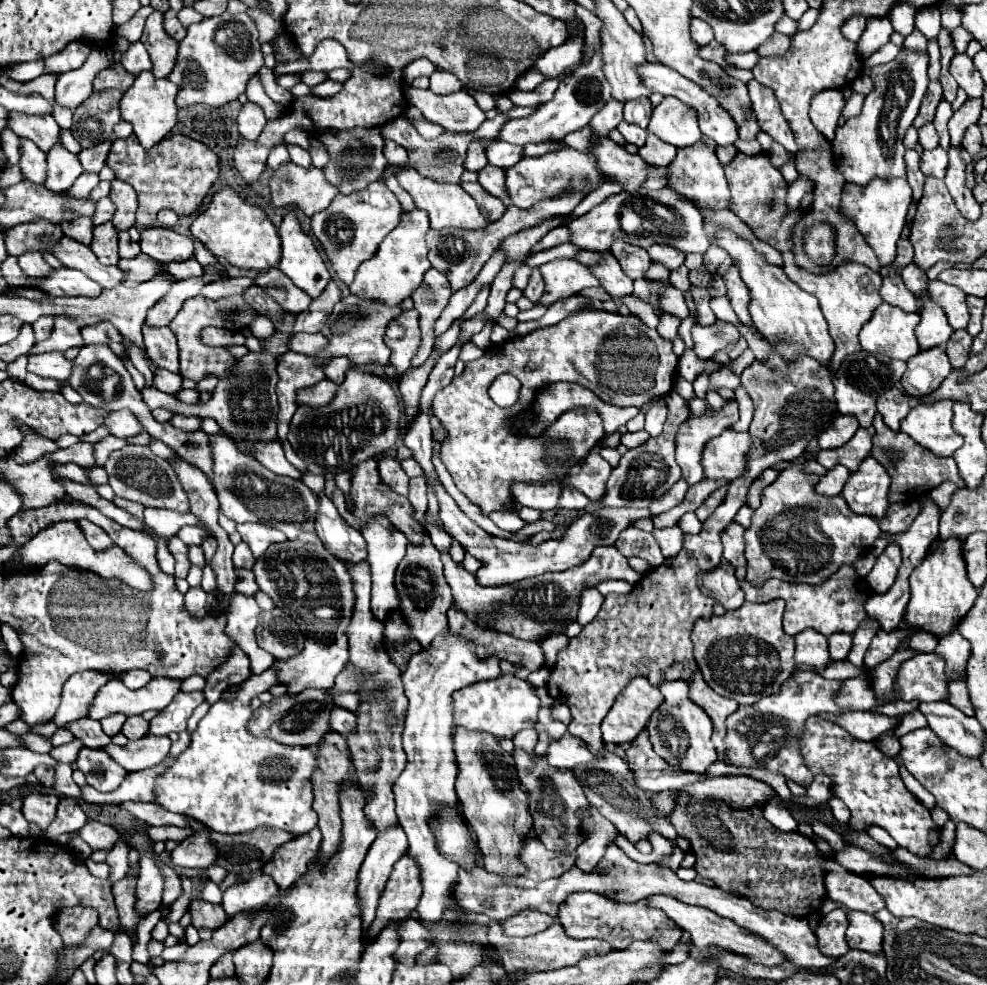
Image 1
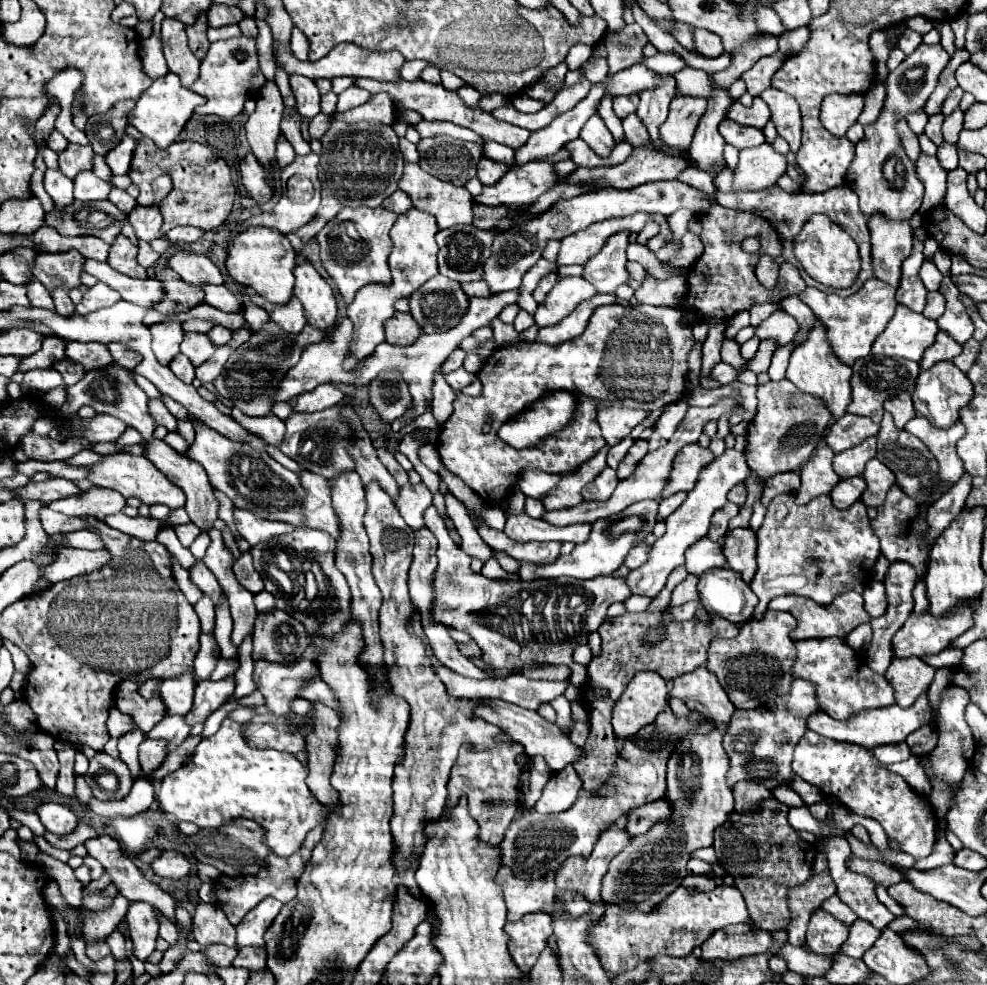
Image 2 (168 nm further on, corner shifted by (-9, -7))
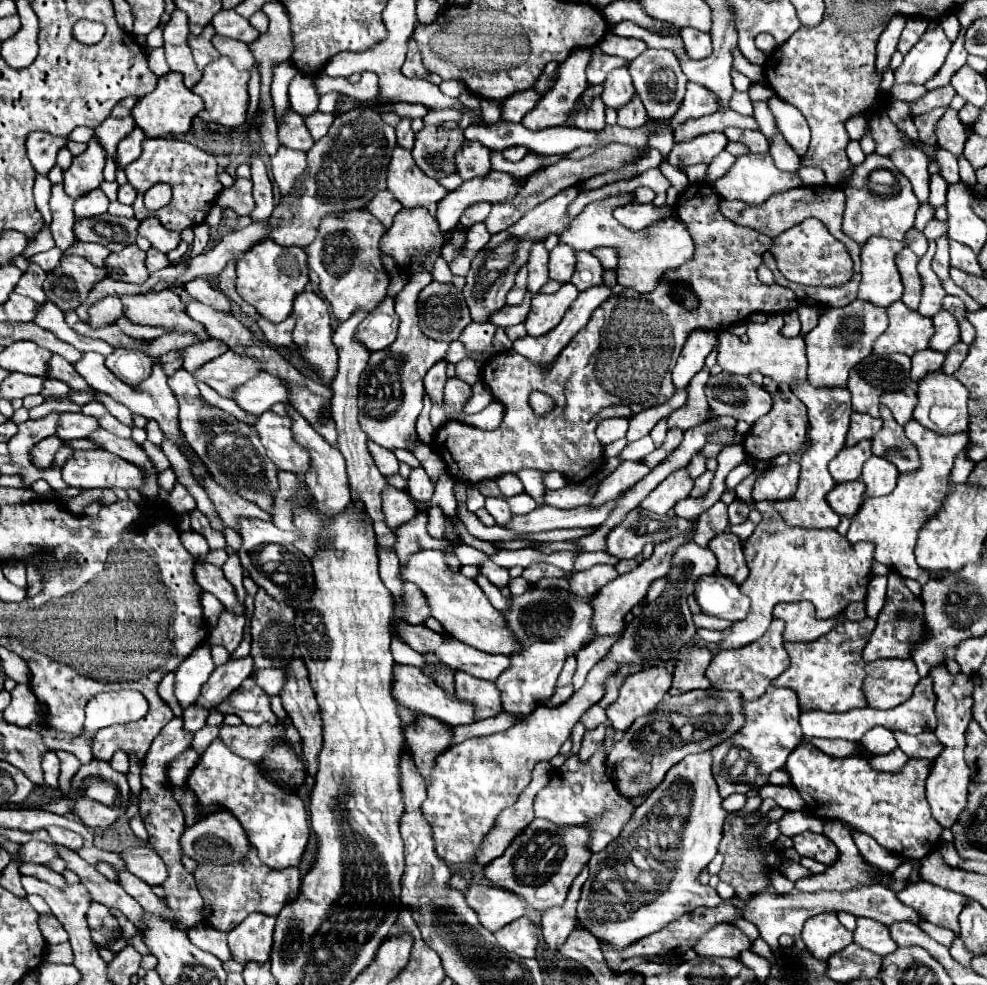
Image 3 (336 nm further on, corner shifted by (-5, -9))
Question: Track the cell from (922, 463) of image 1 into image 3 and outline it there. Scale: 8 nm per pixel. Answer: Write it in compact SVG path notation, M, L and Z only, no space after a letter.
M881 407L881 419L883 427L873 437L873 455L893 463L899 469L899 473L917 471L921 467L921 459L915 445L909 443L903 427L895 423L887 407Z

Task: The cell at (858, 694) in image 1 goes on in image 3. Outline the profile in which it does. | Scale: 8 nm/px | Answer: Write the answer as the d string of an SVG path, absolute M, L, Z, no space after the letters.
M873 619L863 621L845 621L839 623L833 631L823 635L823 639L811 643L785 643L785 649L791 657L791 665L775 679L775 687L789 687L799 695L801 709L819 709L819 711L851 711L857 707L867 707L867 695L863 691L865 679L865 661L861 651L875 629Z

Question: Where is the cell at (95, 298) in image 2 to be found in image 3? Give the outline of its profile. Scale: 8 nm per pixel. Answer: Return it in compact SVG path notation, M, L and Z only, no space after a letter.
M107 295L89 307L89 325L95 329L105 327L107 323L119 319L121 315L123 315L121 299L115 295Z

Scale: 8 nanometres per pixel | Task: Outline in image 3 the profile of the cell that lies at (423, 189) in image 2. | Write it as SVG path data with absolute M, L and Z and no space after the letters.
M395 147L395 151L393 151L393 157L389 163L389 173L387 173L387 189L395 195L395 199L401 201L403 207L425 207L431 215L437 213L437 203L449 193L443 185L439 185L439 181L427 179L427 175L423 175L423 171L419 171L419 167L415 167L411 153L403 151L401 147Z

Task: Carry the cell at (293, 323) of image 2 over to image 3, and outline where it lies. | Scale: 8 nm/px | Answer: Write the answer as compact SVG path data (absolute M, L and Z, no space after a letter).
M293 313L285 321L281 321L281 323L271 323L269 319L259 315L257 323L259 323L267 343L271 343L275 347L289 347L293 343L293 337L291 337L293 329L295 329L295 315Z

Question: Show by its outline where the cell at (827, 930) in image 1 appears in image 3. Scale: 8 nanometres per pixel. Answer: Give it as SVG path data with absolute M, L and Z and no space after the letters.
M857 919L857 929L853 931L853 943L881 957L897 949L895 941L889 937L887 927L883 923L875 923L873 919Z

